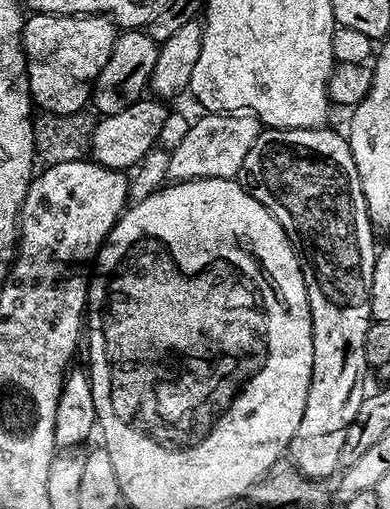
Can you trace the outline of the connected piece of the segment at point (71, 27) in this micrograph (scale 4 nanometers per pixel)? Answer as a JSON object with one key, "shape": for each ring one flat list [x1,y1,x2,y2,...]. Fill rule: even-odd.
{"shape":[[32,16,17,33,17,51,30,108,39,113,73,113,84,108,93,78,107,56,109,33,99,23]]}

